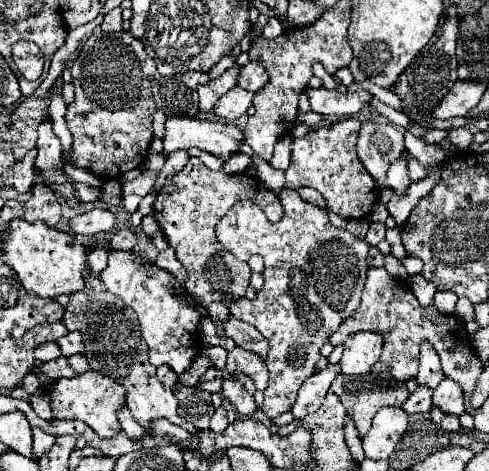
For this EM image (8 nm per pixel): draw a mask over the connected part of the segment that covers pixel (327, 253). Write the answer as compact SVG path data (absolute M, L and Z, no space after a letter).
M285 187L279 199L285 211L279 223L271 223L257 205L241 201L235 203L217 225L217 239L238 259L247 262L248 256L255 253L265 259L263 289L253 301L241 297L233 303L231 315L257 327L269 341L269 385L263 407L269 419L293 407L297 389L315 373L323 343L329 341L331 333L337 331L343 319L359 305L369 251L367 241L333 227L325 211L303 201L297 191Z

